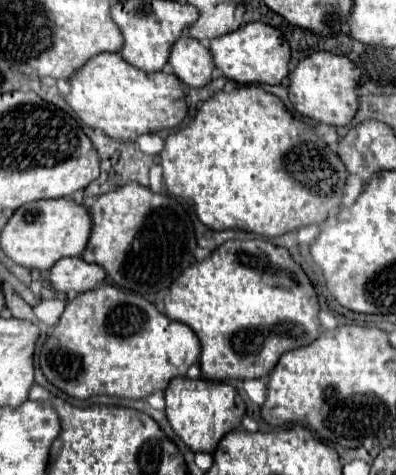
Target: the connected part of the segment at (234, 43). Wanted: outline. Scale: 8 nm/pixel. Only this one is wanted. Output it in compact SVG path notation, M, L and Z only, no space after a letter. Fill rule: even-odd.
M250 22L236 32L224 34L210 42L210 50L214 54L216 68L234 78L238 84L280 84L288 76L290 64L290 44L284 40L282 32L264 24L264 22Z

